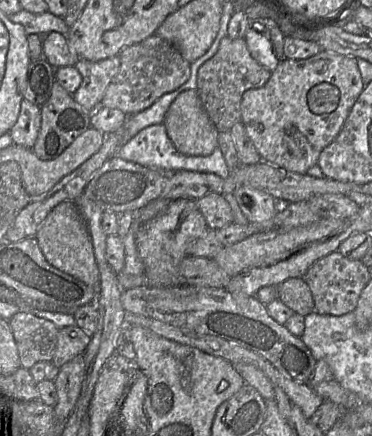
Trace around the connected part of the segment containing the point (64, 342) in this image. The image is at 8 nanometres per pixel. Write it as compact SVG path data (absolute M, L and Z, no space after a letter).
M77 325L59 329L52 364L61 368L76 356L83 354L90 339L91 336Z

